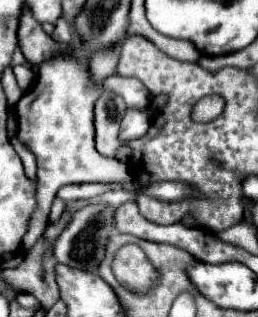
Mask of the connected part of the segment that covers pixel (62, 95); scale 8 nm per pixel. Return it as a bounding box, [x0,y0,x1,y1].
[16,43,150,249]

